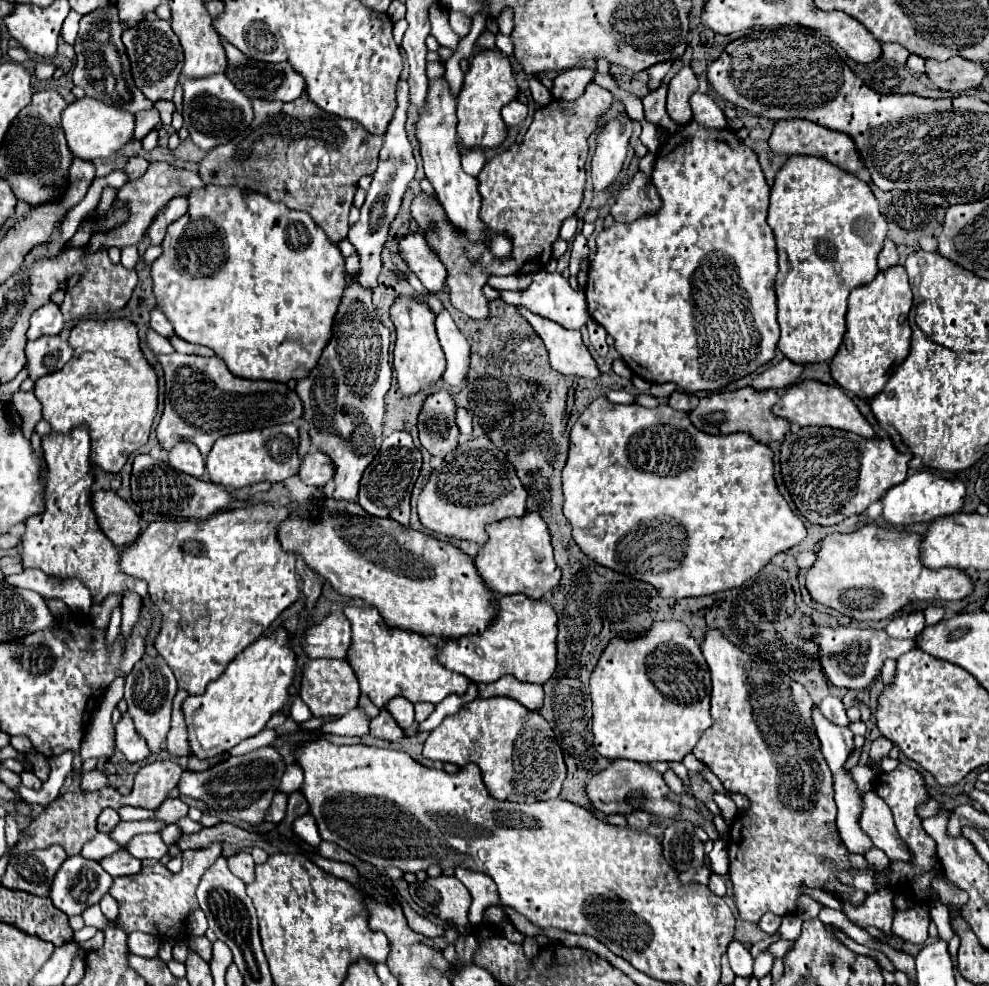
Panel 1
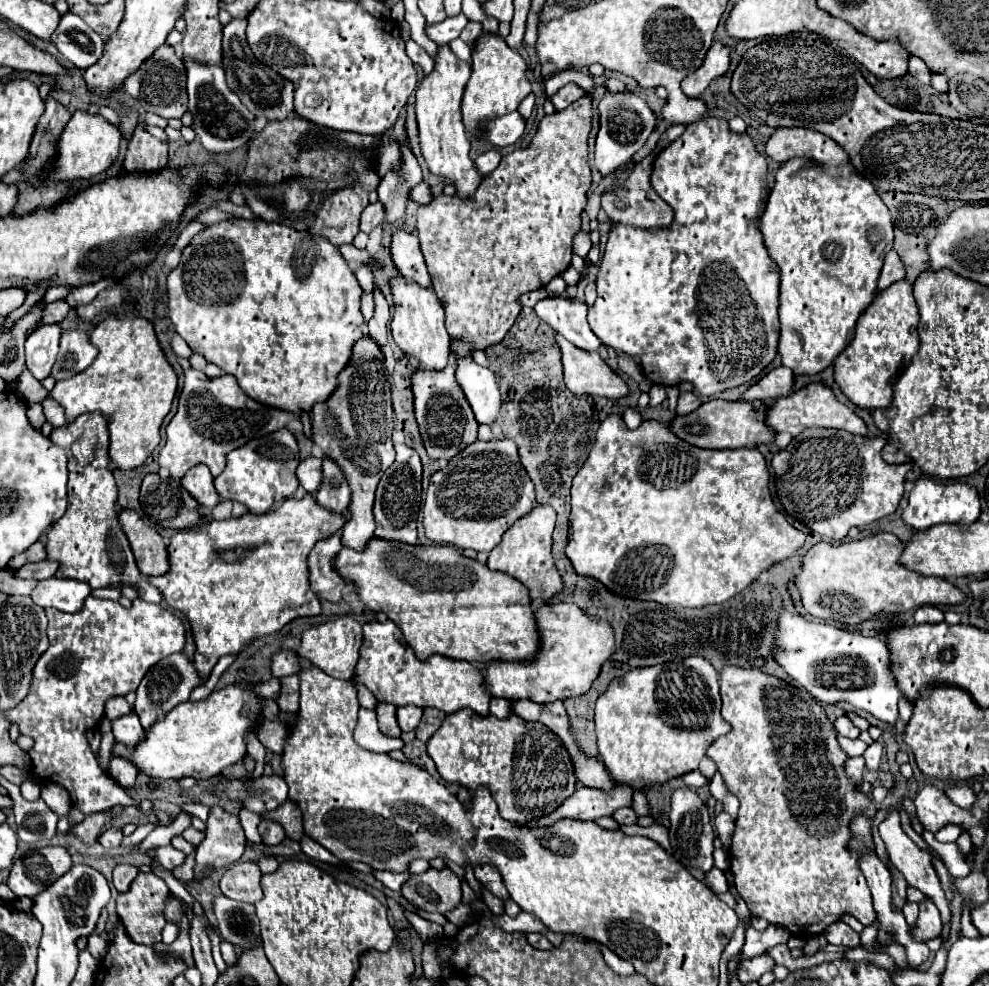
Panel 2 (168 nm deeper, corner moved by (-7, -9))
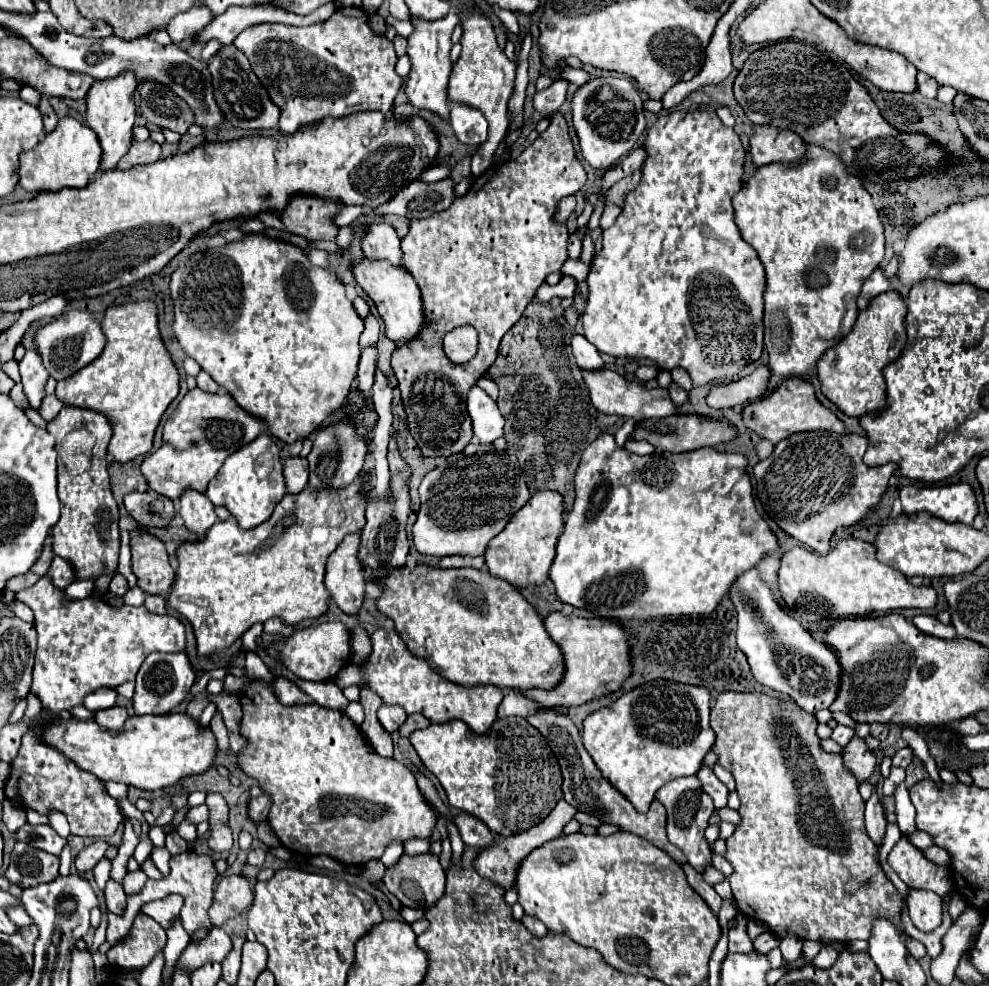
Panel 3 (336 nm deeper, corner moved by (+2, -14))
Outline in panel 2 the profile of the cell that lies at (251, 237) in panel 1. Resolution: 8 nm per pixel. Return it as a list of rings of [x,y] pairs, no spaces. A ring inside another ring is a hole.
[[[225,219],[215,225],[205,227],[201,233],[197,233],[191,243],[183,249],[183,257],[179,265],[169,273],[167,277],[167,297],[169,297],[169,317],[175,325],[175,331],[187,341],[193,353],[201,353],[209,363],[215,363],[223,369],[223,373],[233,375],[239,381],[239,387],[259,403],[265,403],[269,407],[287,409],[291,413],[309,411],[315,403],[325,401],[337,387],[337,373],[347,365],[351,357],[353,343],[363,335],[363,315],[359,311],[359,299],[363,289],[359,287],[353,271],[349,269],[347,261],[339,253],[335,245],[331,245],[325,237],[297,231],[293,227],[265,221],[265,219]]]

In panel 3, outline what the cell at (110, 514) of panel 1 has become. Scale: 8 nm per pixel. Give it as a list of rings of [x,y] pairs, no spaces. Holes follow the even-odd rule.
[[[132,532],[132,572],[146,594],[158,596],[168,594],[176,576],[164,544],[150,534],[138,532]]]

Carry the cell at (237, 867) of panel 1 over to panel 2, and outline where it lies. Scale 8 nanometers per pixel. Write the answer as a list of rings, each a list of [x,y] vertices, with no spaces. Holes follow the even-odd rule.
[[[237,861],[221,877],[221,891],[231,899],[245,901],[245,903],[257,903],[263,897],[259,879],[261,879],[261,871],[257,863]]]

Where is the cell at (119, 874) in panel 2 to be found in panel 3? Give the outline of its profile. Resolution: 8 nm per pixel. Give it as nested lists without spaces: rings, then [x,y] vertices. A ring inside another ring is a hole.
[[[108,880],[106,884],[106,890],[104,890],[104,896],[106,896],[106,906],[112,914],[118,914],[122,916],[124,910],[126,910],[126,894],[122,890],[122,884],[114,882],[114,880]]]

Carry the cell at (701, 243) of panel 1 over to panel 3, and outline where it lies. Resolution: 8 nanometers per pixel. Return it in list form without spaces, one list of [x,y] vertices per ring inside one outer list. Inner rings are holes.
[[[696,110],[696,112],[670,112],[666,116],[660,116],[656,124],[648,130],[646,140],[646,160],[642,164],[642,180],[632,190],[626,194],[622,214],[616,218],[614,226],[604,230],[604,242],[602,250],[594,256],[590,264],[590,274],[588,274],[588,306],[584,310],[584,332],[588,342],[596,346],[598,352],[616,356],[616,358],[648,358],[652,360],[658,368],[662,370],[672,370],[676,366],[684,368],[690,372],[692,380],[696,386],[708,384],[708,382],[732,382],[740,370],[756,362],[762,354],[762,308],[764,308],[764,286],[766,286],[766,276],[764,276],[764,266],[758,260],[756,250],[746,244],[738,232],[738,226],[734,224],[734,208],[732,208],[732,196],[742,188],[742,166],[744,166],[744,146],[738,138],[738,134],[732,128],[726,128],[722,120],[716,116],[714,110]]]

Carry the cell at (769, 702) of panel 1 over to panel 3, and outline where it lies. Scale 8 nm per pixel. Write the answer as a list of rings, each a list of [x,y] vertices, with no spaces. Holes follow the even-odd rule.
[[[724,692],[716,698],[716,702],[712,706],[710,726],[716,732],[716,742],[714,742],[712,750],[720,758],[718,764],[724,766],[728,772],[732,772],[732,776],[736,780],[736,792],[742,800],[742,806],[738,810],[742,816],[742,822],[740,822],[740,826],[736,826],[736,832],[726,840],[726,846],[728,846],[726,860],[734,866],[734,874],[728,880],[730,880],[734,902],[736,902],[738,910],[742,910],[744,916],[748,916],[750,920],[766,922],[778,938],[792,934],[792,936],[798,936],[800,940],[816,940],[822,944],[832,944],[832,942],[848,944],[856,938],[868,940],[870,932],[872,932],[872,922],[876,918],[888,918],[890,922],[896,924],[896,928],[900,930],[900,936],[904,936],[906,932],[900,922],[900,912],[904,908],[904,900],[898,894],[898,890],[894,888],[894,884],[888,880],[886,872],[882,870],[878,856],[876,856],[878,846],[870,840],[870,836],[864,828],[864,800],[858,792],[858,784],[852,778],[852,774],[844,768],[840,754],[826,754],[820,748],[820,744],[818,744],[820,738],[816,736],[818,722],[814,718],[814,714],[804,712],[792,700],[780,700],[780,698],[760,694],[760,692]]]

